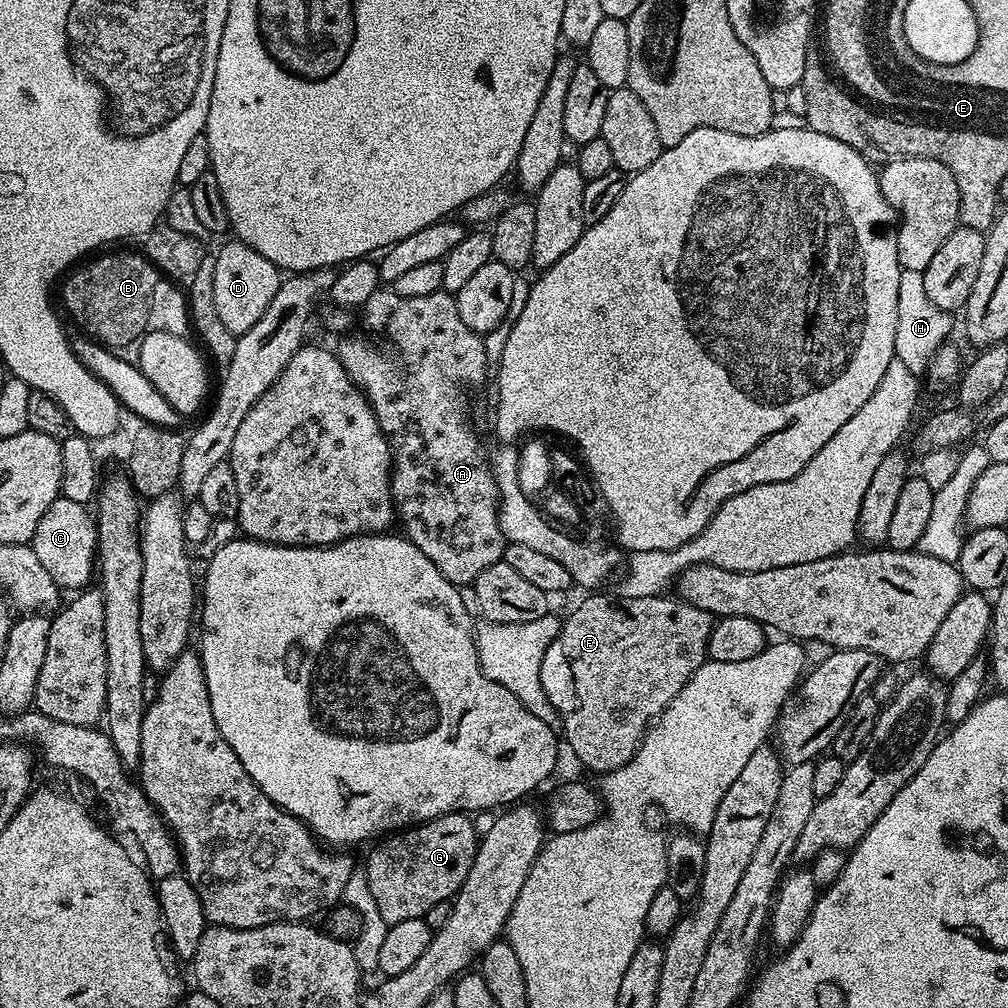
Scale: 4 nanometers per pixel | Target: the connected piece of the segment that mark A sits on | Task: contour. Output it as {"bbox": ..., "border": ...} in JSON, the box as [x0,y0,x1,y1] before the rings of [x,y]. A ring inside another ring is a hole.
{"bbox":[338,286,506,586],"border":[[[381,286],[376,289],[374,294],[370,294],[368,301],[362,305],[363,312],[365,326],[372,332],[381,332],[396,347],[400,361],[391,360],[386,353],[379,352],[368,340],[344,340],[341,342],[340,348],[338,347],[338,355],[342,366],[352,375],[353,380],[360,385],[364,395],[372,403],[372,409],[375,410],[380,423],[380,429],[384,431],[384,437],[388,440],[388,445],[392,447],[394,503],[399,523],[404,523],[405,530],[403,529],[403,531],[406,533],[407,539],[411,540],[414,546],[418,546],[418,550],[422,550],[422,554],[426,554],[426,558],[430,558],[430,562],[434,562],[434,566],[438,566],[438,570],[451,584],[457,586],[475,585],[478,574],[482,574],[482,570],[503,561],[506,547],[504,531],[500,525],[500,491],[492,473],[490,452],[489,449],[484,449],[479,434],[472,429],[472,420],[468,417],[468,400],[464,394],[468,384],[480,384],[488,376],[488,352],[484,349],[485,337],[481,333],[470,330],[470,326],[466,326],[466,322],[462,322],[462,314],[458,314],[455,295],[443,290],[434,294],[426,294],[422,298],[406,298],[391,287]]]}

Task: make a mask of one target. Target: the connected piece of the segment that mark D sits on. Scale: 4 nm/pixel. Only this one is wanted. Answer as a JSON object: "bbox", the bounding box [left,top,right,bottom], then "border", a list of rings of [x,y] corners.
{"bbox":[214,239,282,334],"border":[[[229,239],[229,244],[220,248],[220,253],[214,256],[214,307],[218,309],[218,318],[226,326],[226,330],[237,334],[250,330],[270,302],[274,302],[274,294],[278,294],[282,279],[281,269],[274,262],[262,258],[258,250],[246,246],[241,240]]]}

